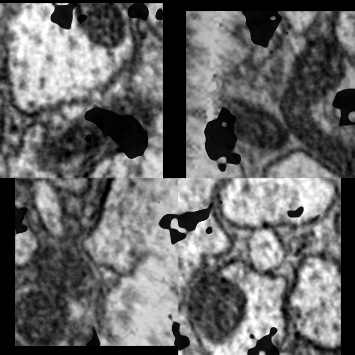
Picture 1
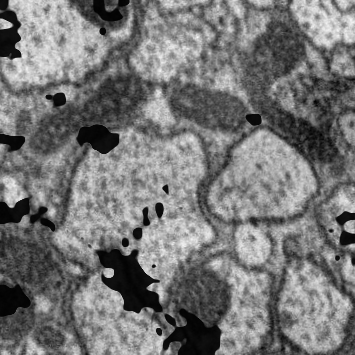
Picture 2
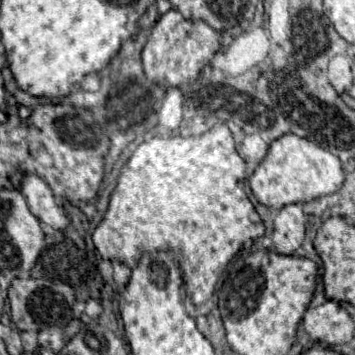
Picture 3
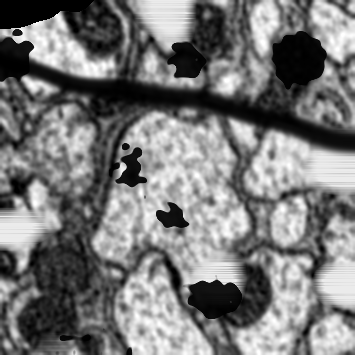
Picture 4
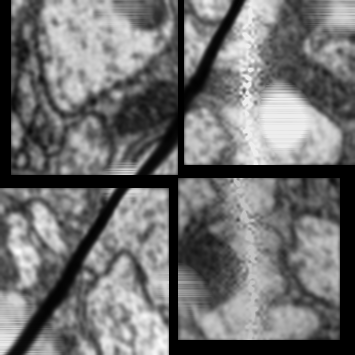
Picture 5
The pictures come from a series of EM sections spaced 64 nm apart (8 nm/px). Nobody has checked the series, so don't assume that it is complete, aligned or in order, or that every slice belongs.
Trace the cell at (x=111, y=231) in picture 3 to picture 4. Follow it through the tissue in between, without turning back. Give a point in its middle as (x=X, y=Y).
(x=171, y=186)

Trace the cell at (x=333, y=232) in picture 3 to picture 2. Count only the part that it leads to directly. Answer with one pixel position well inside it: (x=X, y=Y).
(x=313, y=314)

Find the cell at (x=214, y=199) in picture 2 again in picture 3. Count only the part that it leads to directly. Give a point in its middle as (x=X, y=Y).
(x=297, y=170)

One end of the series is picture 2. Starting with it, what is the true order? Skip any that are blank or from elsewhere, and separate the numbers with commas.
2, 1, 5, 4, 3

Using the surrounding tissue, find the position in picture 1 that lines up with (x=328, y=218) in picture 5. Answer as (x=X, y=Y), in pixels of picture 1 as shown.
(x=329, y=256)

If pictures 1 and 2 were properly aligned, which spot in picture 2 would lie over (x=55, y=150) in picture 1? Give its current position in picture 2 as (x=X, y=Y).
(x=48, y=132)

